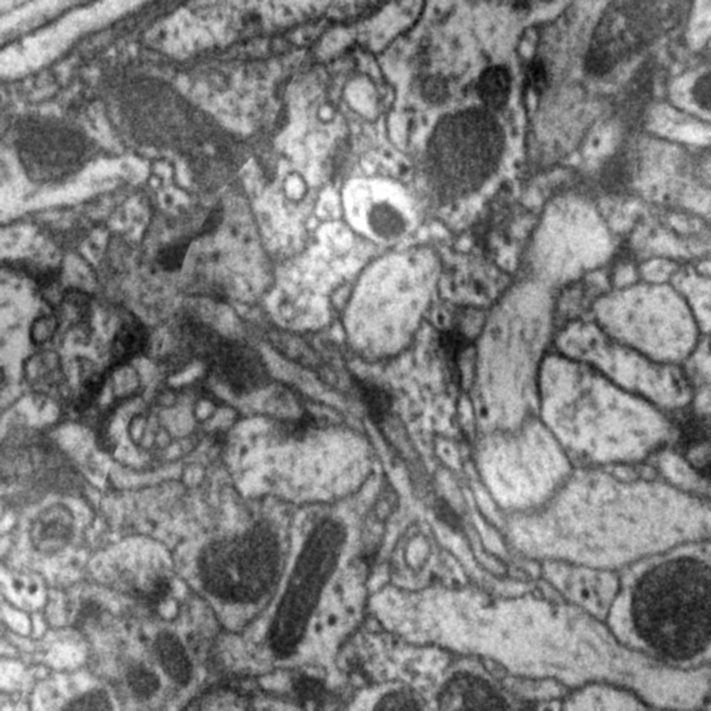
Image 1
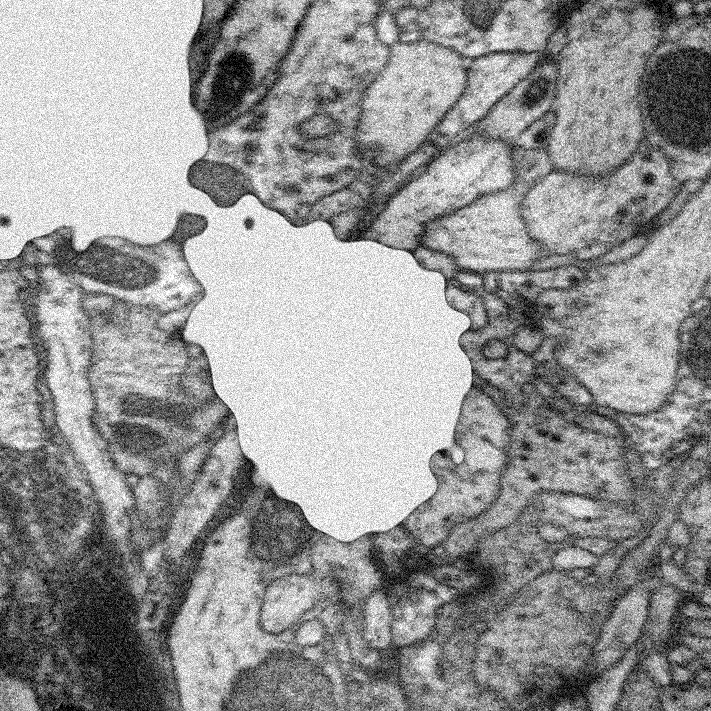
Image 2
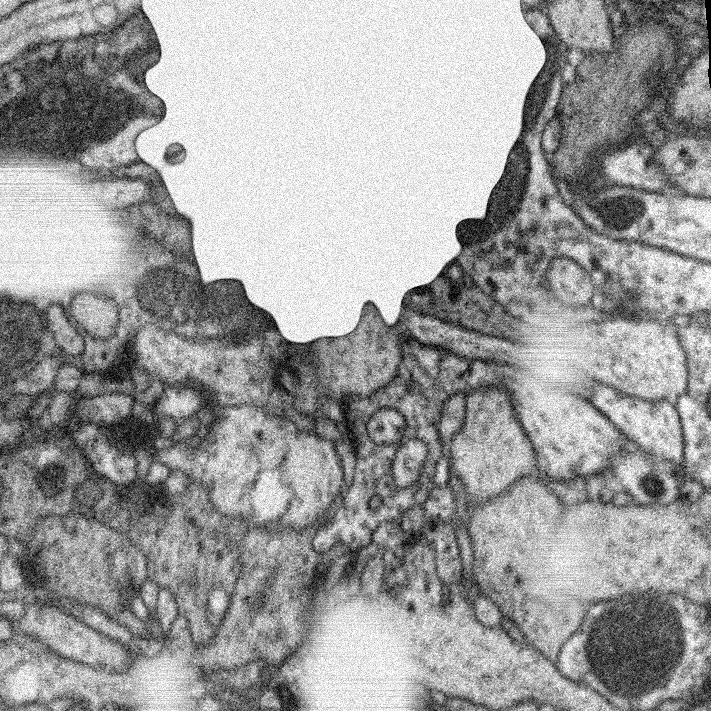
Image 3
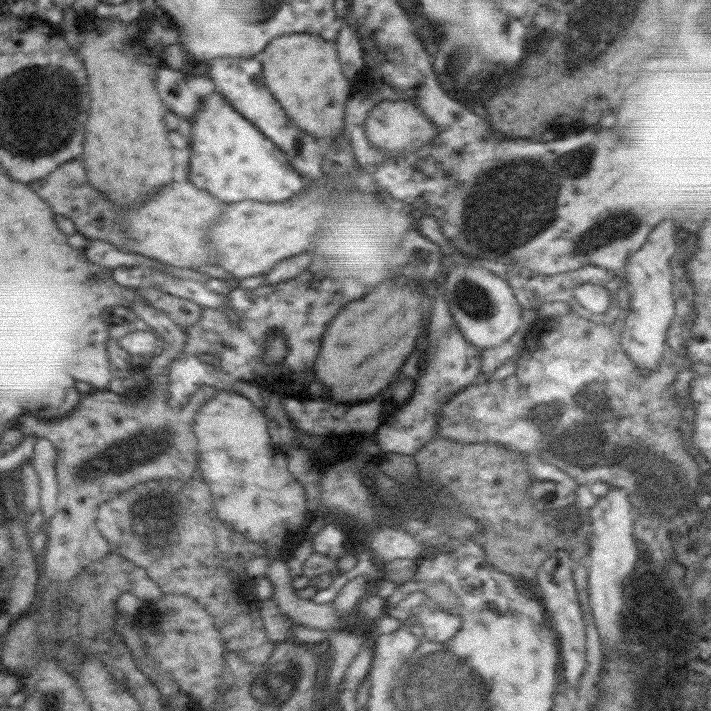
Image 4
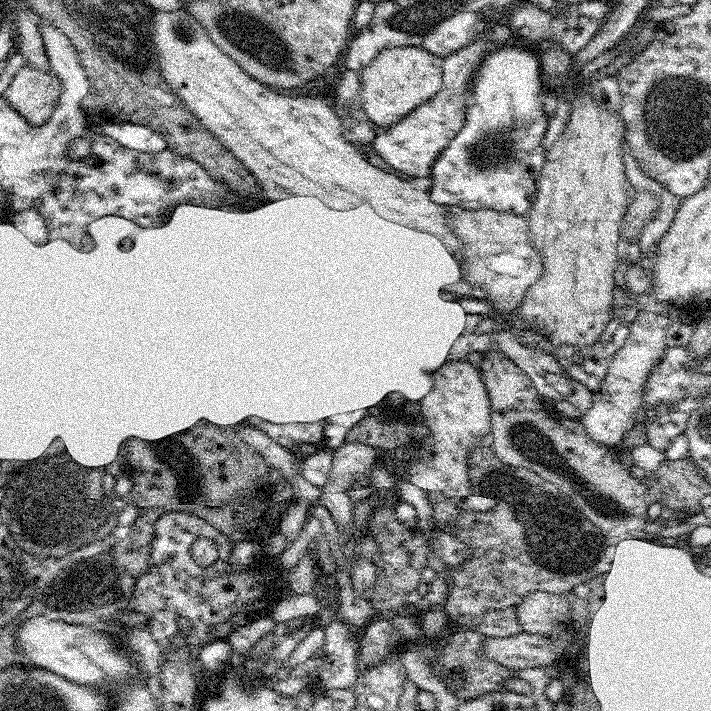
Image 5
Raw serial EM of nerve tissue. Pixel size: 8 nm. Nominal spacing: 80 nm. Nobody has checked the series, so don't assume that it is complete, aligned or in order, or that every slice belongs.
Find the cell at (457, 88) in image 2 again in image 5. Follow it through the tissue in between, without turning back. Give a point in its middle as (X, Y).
(402, 78)

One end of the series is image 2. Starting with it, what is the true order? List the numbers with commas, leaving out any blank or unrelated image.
2, 3, 4, 1, 5

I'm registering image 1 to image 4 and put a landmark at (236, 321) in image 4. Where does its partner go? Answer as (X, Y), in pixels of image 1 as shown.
(434, 443)

